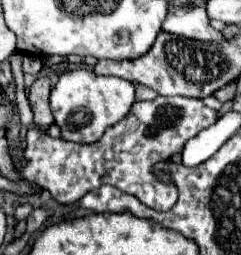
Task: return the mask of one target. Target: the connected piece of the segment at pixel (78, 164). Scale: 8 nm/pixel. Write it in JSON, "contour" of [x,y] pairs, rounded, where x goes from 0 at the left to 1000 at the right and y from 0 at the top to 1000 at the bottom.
{"contour":[[[647,380],[631,396],[564,396],[539,443],[498,482],[448,498],[423,545],[382,569],[216,545],[158,498],[124,498],[75,678],[91,702],[207,749],[249,804],[307,804],[365,749],[448,718],[556,765],[622,820],[697,827],[730,796],[739,757],[705,757],[705,733],[639,694],[631,639],[747,600],[780,545],[871,498],[888,475],[896,435],[863,427],[830,388]]]}

